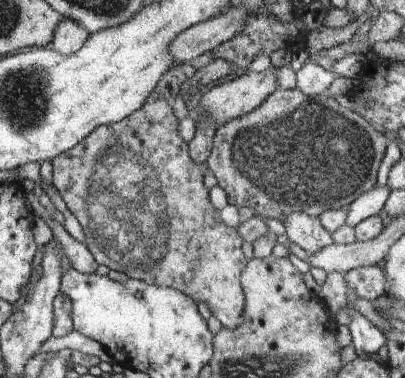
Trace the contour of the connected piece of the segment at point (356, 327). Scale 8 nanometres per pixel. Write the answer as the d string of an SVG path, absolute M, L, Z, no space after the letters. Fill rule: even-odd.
M353 307L349 312L351 320L347 328L351 335L350 341L354 347L354 353L358 358L369 359L370 355L374 355L384 345L383 333L376 326L372 326Z

